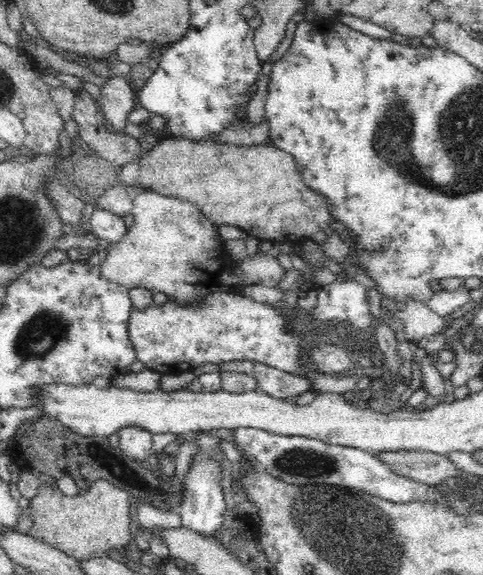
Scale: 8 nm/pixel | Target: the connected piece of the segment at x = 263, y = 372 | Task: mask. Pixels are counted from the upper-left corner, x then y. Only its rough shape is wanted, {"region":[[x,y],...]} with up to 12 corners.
{"region":[[251,360],[222,361],[218,372],[235,371],[257,380],[275,399],[311,389],[306,376]]}

